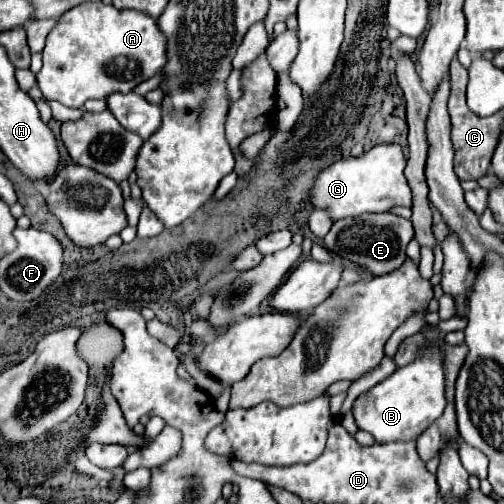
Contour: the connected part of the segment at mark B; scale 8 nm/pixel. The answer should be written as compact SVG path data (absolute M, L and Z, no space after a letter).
M436 325L422 327L424 345L418 347L418 357L406 367L396 369L386 381L374 385L374 389L362 393L358 401L354 401L352 415L358 429L370 433L376 443L390 441L412 441L418 439L444 411L446 393L444 393L444 351L446 333L438 331Z

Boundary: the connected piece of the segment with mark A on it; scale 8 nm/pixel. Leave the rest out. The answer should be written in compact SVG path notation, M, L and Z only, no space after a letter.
M82 3L66 11L58 25L50 31L46 39L46 53L42 51L44 65L40 69L38 87L46 99L56 99L68 107L82 107L88 99L104 99L114 91L128 93L138 83L154 77L166 65L166 35L158 29L156 19L136 9L116 9L104 3Z

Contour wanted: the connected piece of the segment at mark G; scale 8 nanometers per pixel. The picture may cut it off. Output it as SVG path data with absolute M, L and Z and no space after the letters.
M396 143L376 145L360 157L340 159L314 177L310 189L312 209L324 209L332 221L340 221L346 217L358 217L362 213L390 211L394 205L410 207L412 195L404 177L404 167L406 159L402 155L402 147Z

